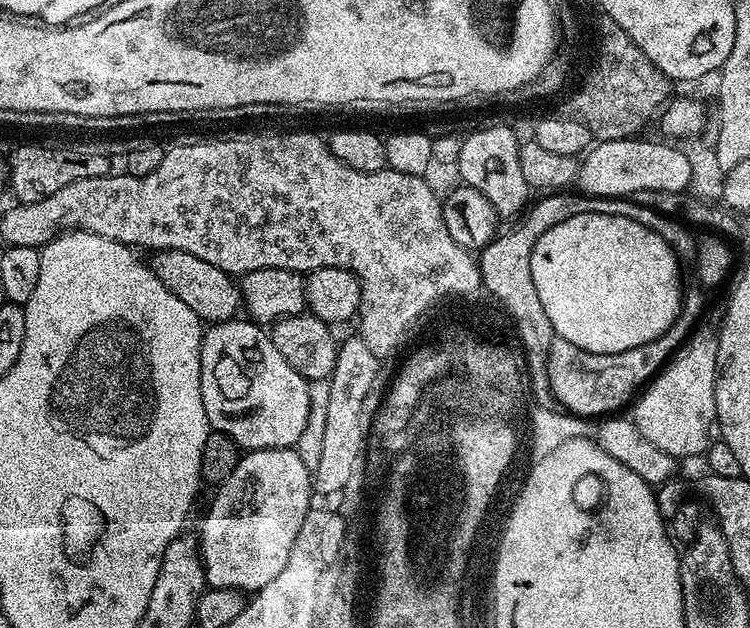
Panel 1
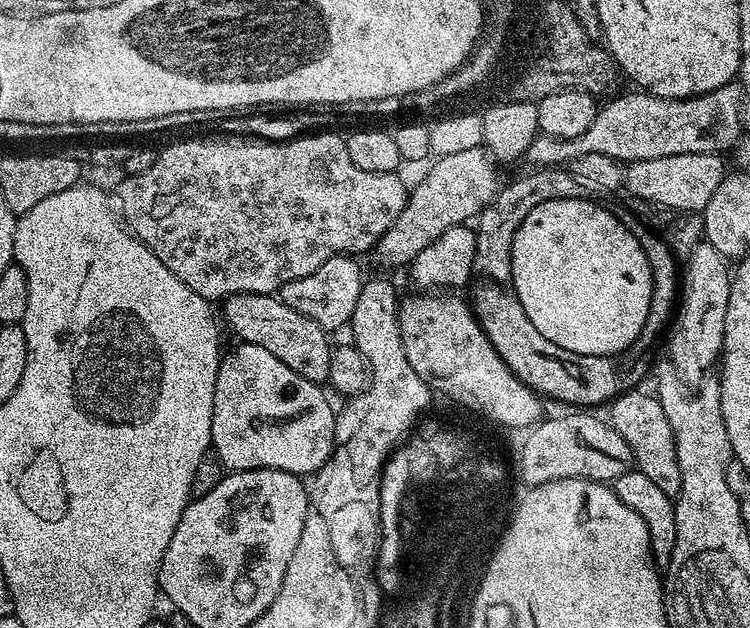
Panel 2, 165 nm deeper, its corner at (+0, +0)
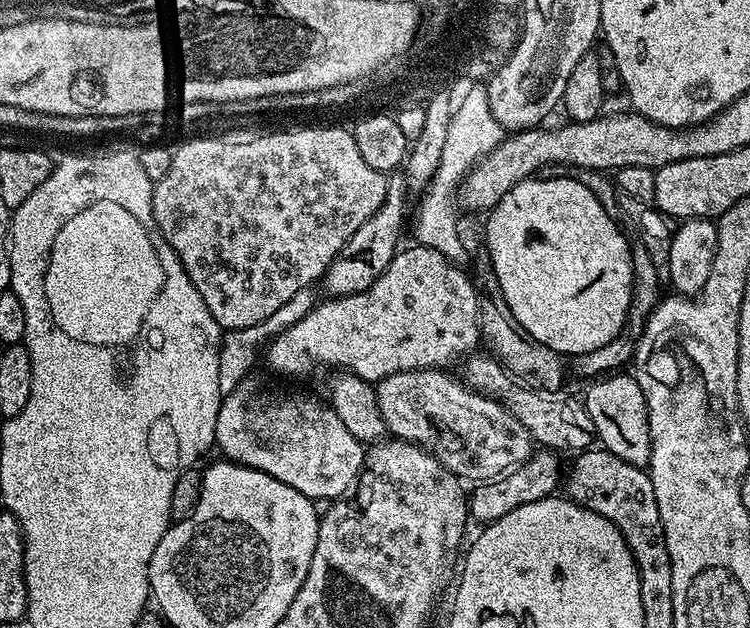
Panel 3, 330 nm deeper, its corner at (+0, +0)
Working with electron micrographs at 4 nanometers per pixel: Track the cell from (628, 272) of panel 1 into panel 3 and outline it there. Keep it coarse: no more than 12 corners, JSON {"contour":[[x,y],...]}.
{"contour":[[576,180],[487,213],[505,302],[564,358],[627,321],[631,243]]}

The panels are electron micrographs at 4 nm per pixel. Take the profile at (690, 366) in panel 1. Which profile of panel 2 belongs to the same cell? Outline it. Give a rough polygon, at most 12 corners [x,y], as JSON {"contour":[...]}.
{"contour":[[729,257],[686,259],[668,352],[696,380],[724,351]]}

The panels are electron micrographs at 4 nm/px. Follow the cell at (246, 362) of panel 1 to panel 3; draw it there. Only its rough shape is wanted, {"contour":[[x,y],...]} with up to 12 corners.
{"contour":[[223,397],[217,449],[313,502],[357,483],[366,448],[323,399]]}

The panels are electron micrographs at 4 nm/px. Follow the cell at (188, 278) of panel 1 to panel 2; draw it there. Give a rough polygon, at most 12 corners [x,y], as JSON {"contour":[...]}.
{"contour":[[234,294],[223,323],[294,374],[327,381],[333,345],[276,294]]}

